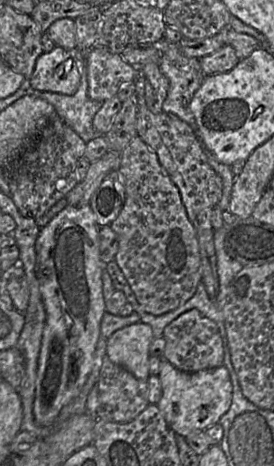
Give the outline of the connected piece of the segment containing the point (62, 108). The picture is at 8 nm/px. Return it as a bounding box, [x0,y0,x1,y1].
[36,59,102,142]

